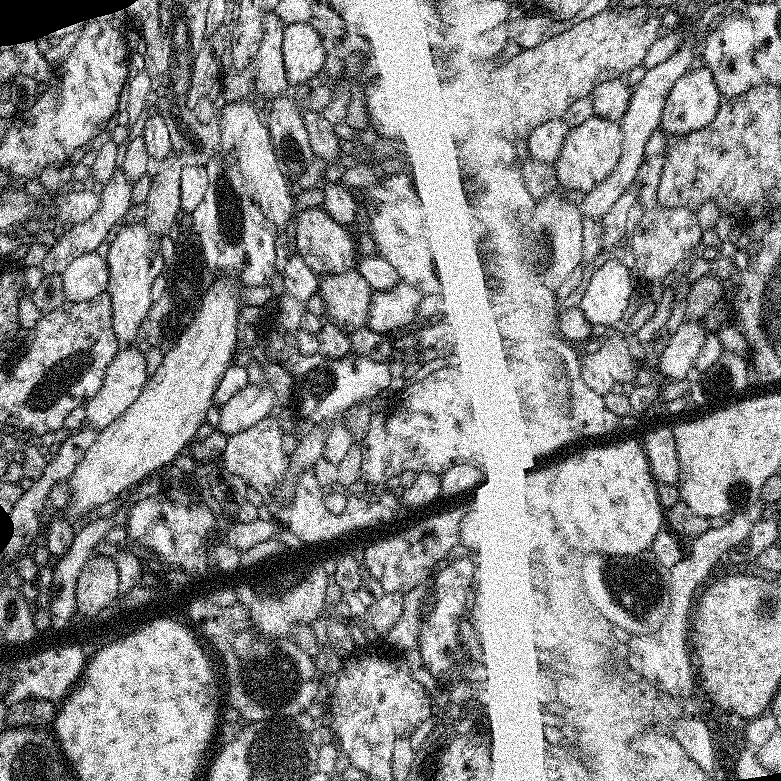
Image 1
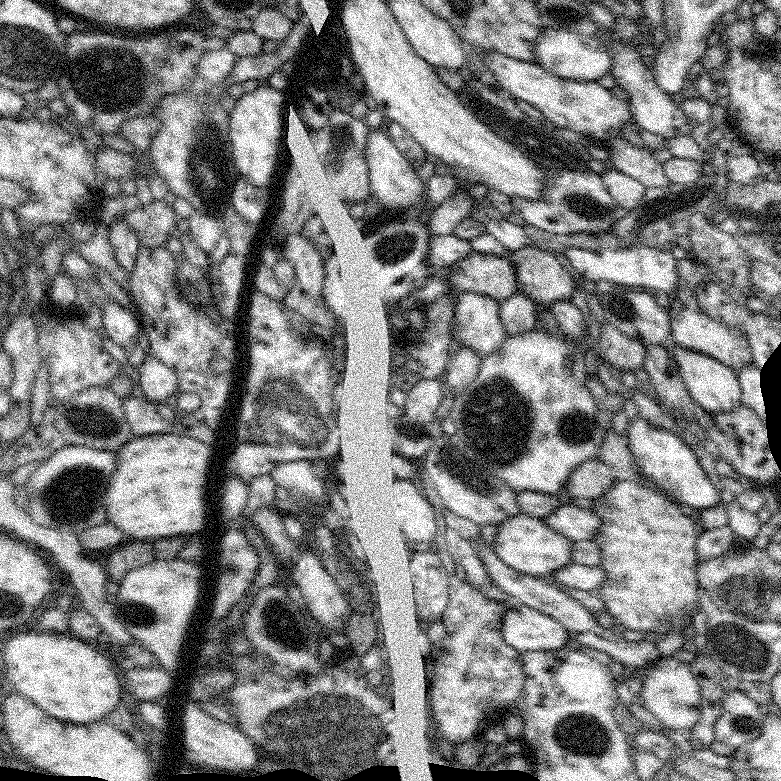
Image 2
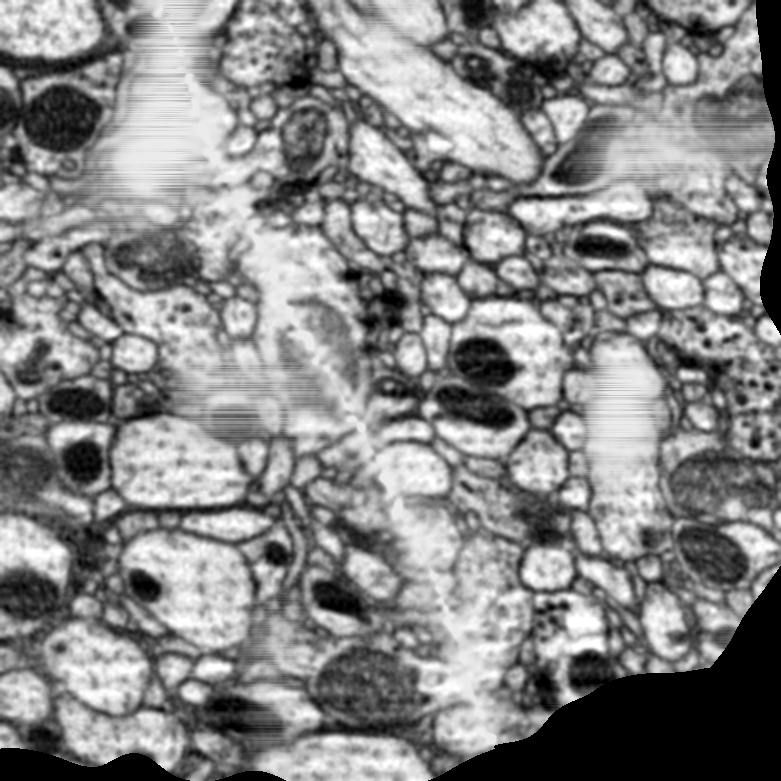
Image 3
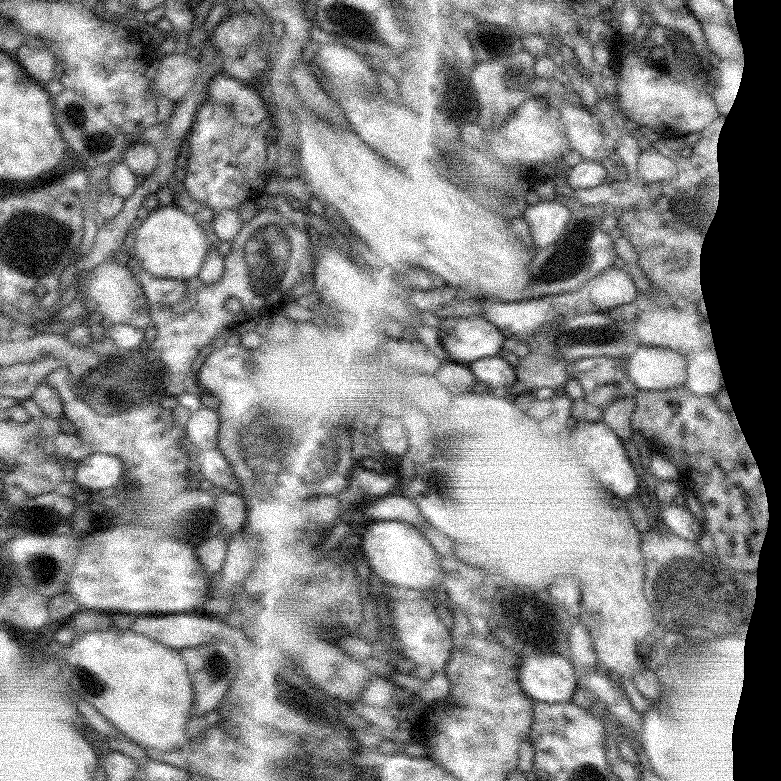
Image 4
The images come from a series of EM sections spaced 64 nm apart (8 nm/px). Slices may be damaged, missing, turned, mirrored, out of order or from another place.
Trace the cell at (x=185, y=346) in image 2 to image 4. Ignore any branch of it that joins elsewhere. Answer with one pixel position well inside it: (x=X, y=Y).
(x=145, y=435)

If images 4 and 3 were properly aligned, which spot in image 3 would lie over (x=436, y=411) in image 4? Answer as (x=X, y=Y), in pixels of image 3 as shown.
(x=458, y=322)

